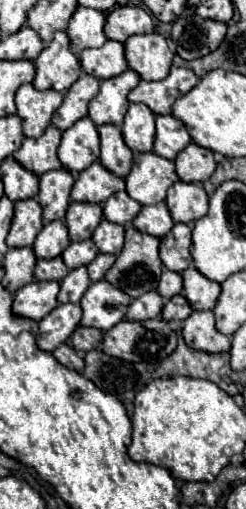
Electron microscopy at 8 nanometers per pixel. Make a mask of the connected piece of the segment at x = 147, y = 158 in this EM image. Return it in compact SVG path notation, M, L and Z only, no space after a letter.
M134 152L132 170L124 178L126 192L142 206L158 204L166 198L166 190L178 180L174 162L154 152Z

